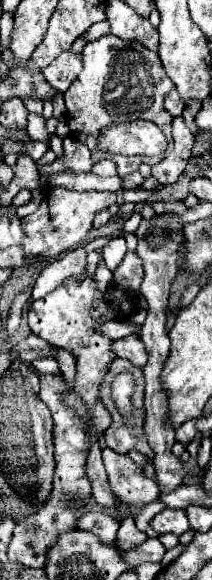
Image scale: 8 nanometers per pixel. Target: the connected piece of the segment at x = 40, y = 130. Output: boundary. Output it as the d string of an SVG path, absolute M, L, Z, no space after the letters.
M30 114L28 116L28 138L30 140L38 140L38 142L44 142L46 146L50 146L50 134L46 132L46 120L42 116L36 116L36 114Z

